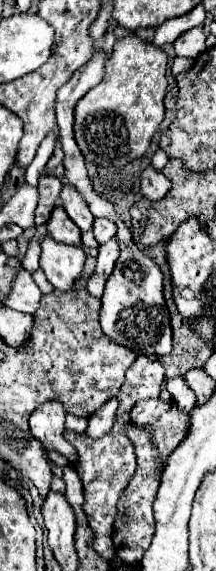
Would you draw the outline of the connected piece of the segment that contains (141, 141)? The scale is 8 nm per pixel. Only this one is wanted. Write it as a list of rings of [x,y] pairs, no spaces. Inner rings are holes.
[[[137,36],[121,38],[105,66],[105,78],[75,106],[75,140],[87,162],[97,166],[125,166],[141,158],[165,116],[167,54]]]

